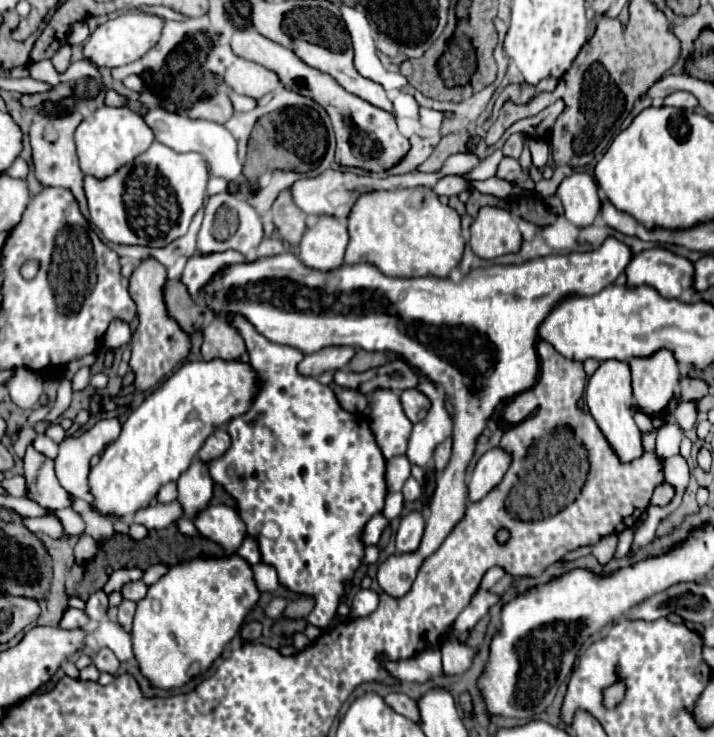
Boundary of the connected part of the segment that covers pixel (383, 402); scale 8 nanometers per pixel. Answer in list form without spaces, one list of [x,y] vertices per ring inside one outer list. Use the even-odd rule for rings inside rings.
[[[381,389],[373,391],[373,395],[367,395],[367,399],[373,405],[369,415],[371,431],[383,451],[383,457],[391,459],[395,455],[405,455],[413,425],[403,413],[399,395]]]

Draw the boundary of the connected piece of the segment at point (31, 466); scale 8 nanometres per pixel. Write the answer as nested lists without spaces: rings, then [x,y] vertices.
[[[29,445],[23,461],[27,481],[25,497],[47,509],[69,507],[69,493],[57,483],[57,475],[53,471],[53,459],[37,453],[33,445]]]

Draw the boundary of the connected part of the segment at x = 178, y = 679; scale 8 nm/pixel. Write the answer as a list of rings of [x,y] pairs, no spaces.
[[[237,555],[221,557],[221,559],[193,559],[187,563],[179,563],[169,569],[167,575],[161,577],[155,585],[149,587],[147,597],[137,603],[137,613],[133,619],[131,641],[133,653],[139,663],[141,675],[159,689],[179,689],[191,683],[195,677],[203,675],[213,661],[223,653],[225,645],[237,635],[245,615],[259,601],[261,593],[253,581],[251,565]]]

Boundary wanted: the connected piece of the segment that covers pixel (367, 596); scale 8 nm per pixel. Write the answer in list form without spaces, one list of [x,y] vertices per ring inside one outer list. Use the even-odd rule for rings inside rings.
[[[361,589],[351,601],[351,617],[367,617],[379,605],[379,595],[373,589]]]

